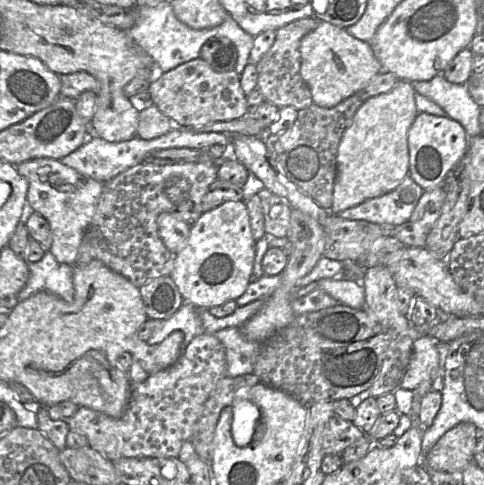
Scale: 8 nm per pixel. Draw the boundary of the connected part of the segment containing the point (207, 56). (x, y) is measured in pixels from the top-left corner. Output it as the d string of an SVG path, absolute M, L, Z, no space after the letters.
M212 37L202 46L199 57L214 71L227 72L235 68L237 50L228 38Z

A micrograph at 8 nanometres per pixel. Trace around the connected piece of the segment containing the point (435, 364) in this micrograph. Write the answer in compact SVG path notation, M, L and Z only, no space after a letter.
M422 335L413 343L412 354L399 387L413 391L423 381L434 380L439 369L439 353L435 338Z

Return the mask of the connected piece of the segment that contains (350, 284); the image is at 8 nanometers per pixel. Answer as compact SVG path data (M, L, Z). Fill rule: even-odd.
M323 278L317 281L318 288L339 303L355 309L364 309L365 290L356 281L345 278Z

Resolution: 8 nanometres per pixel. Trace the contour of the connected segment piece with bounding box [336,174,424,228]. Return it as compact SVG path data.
M408 174L392 191L338 212L350 220L366 220L382 227L394 227L410 220L424 189Z

